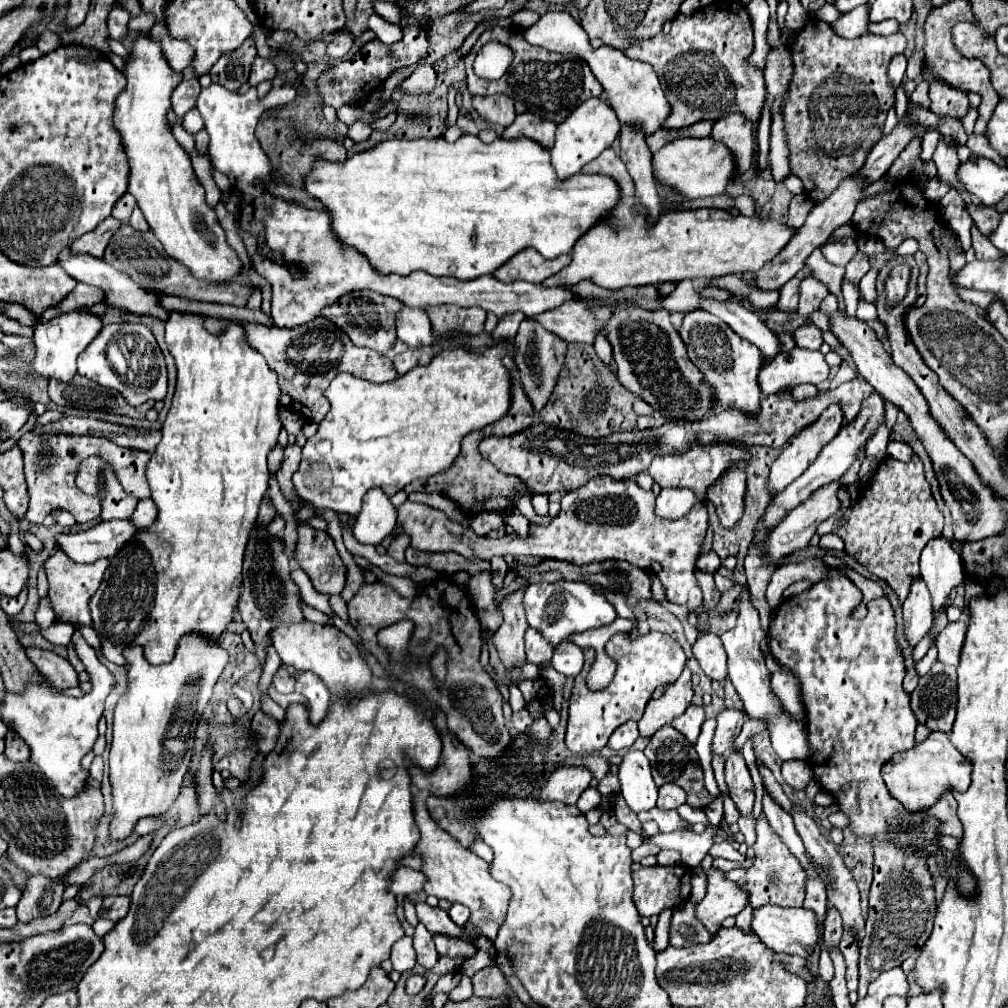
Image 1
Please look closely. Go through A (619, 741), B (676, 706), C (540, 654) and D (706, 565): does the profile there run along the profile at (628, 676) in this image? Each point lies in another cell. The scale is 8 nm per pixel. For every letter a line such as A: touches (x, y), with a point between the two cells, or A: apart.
A: touches (619, 727)
B: touches (677, 678)
C: apart
D: apart

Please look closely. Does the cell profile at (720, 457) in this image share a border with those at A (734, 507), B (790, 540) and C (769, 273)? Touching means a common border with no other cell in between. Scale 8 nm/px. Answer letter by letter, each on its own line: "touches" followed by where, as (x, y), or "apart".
A: touches (720, 479)
B: apart
C: apart

